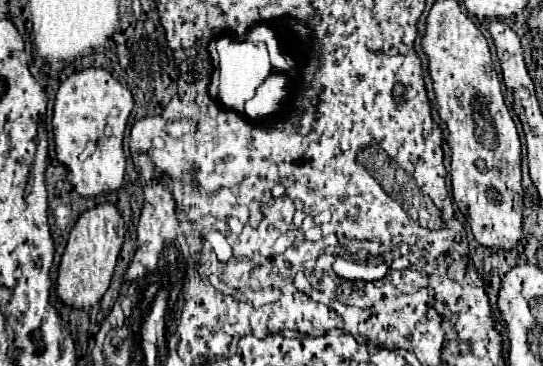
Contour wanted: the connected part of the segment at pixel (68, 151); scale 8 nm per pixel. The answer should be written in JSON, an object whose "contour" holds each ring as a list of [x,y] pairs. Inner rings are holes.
{"contour":[[[85,69],[61,83],[55,95],[53,135],[57,161],[69,171],[67,179],[81,197],[97,197],[123,185],[125,155],[123,133],[133,109],[133,95],[105,69]],[[93,143],[91,155],[81,155]]]}

